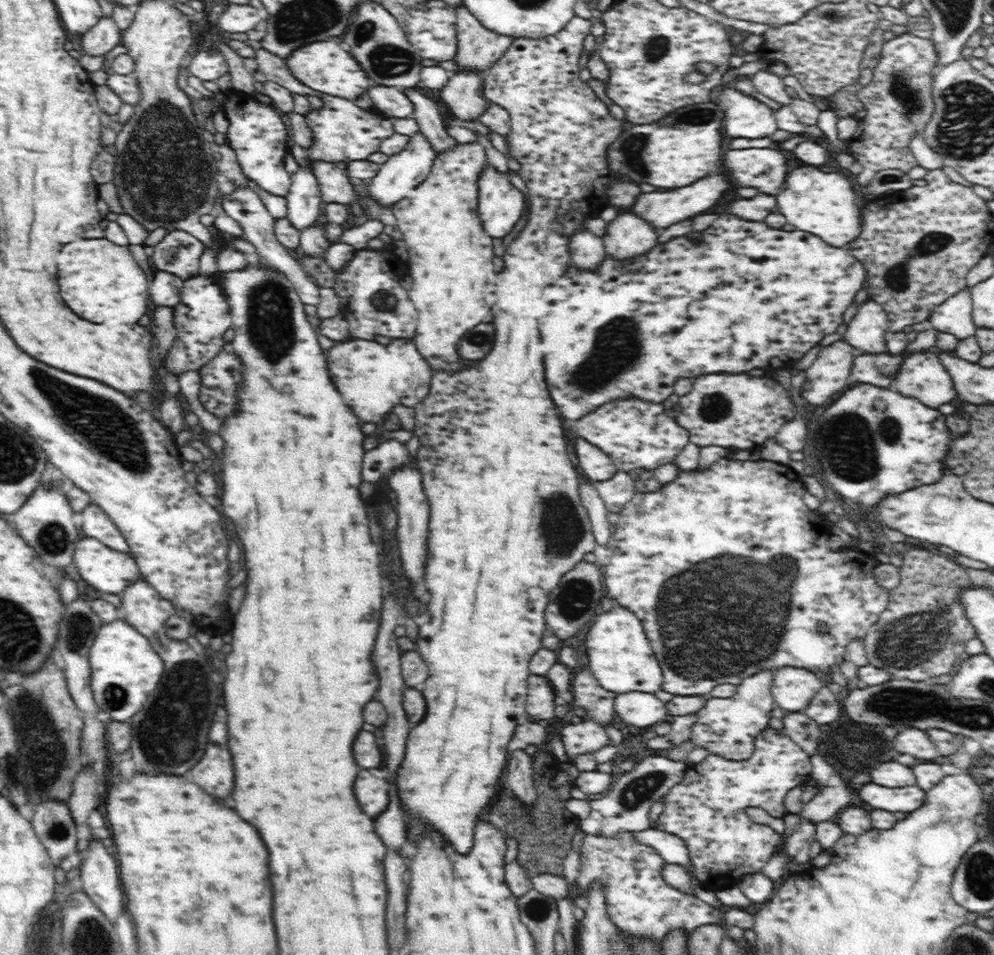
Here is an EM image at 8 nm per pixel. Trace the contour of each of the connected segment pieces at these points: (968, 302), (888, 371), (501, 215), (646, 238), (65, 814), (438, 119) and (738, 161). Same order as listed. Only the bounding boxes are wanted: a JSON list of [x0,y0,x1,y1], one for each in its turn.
[[928,286,977,341],[851,353,904,388],[478,162,525,236],[602,210,658,258],[31,801,77,866],[407,91,456,153],[724,148,788,194]]

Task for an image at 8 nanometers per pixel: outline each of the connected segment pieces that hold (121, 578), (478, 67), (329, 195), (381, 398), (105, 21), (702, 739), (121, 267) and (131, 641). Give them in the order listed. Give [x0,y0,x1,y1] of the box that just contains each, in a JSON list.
[[73,537,144,595],[453,7,511,76],[311,161,355,204],[326,338,420,423],[83,15,122,56],[691,669,776,761],[58,238,148,324],[89,617,164,722]]

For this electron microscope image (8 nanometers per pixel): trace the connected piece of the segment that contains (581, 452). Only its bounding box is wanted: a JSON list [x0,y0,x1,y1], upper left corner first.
[574,438,616,482]

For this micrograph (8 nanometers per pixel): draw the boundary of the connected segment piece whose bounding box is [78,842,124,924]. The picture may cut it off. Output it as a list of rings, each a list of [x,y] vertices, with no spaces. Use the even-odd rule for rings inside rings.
[[[92,842],[91,845],[90,855],[83,863],[78,863],[83,889],[106,918],[116,924],[124,912],[116,860],[108,854],[102,842]]]

